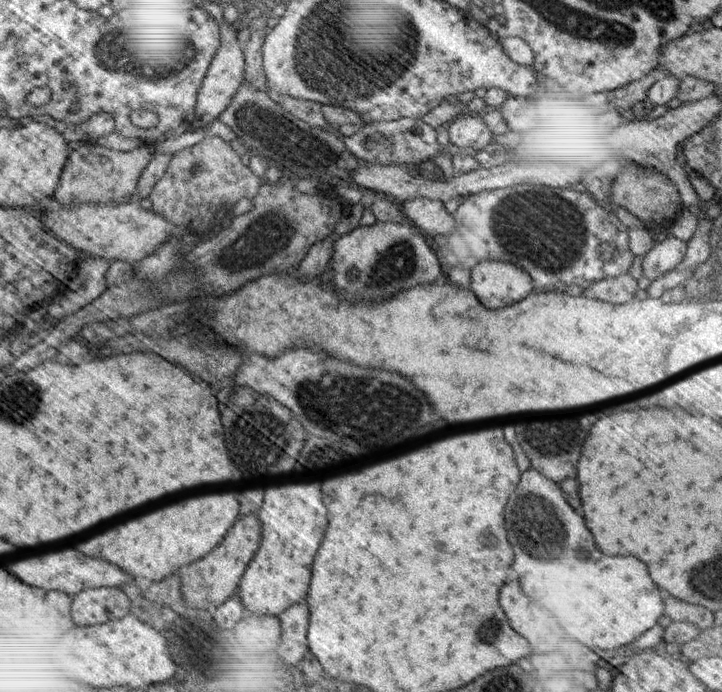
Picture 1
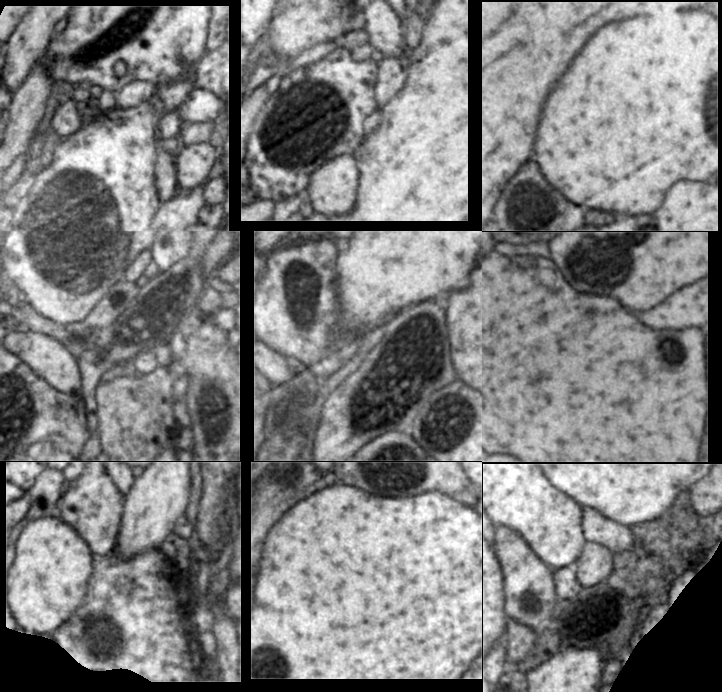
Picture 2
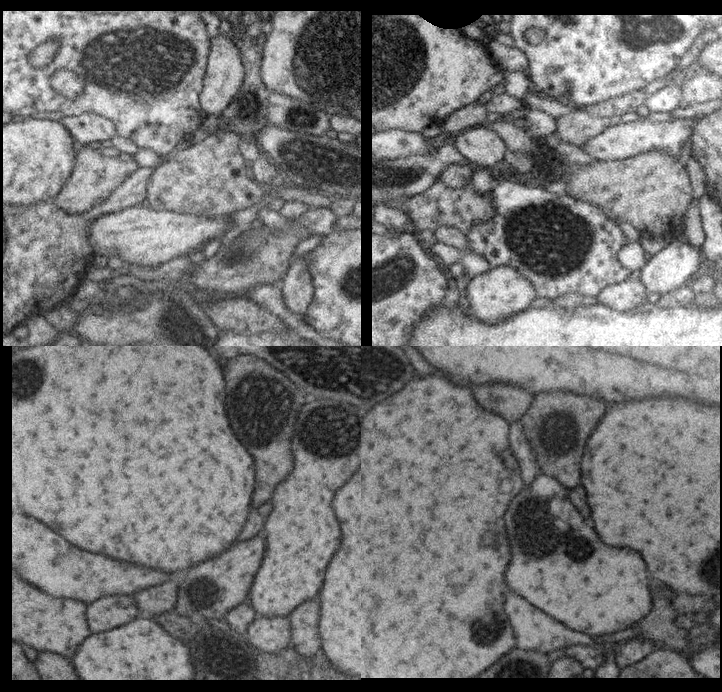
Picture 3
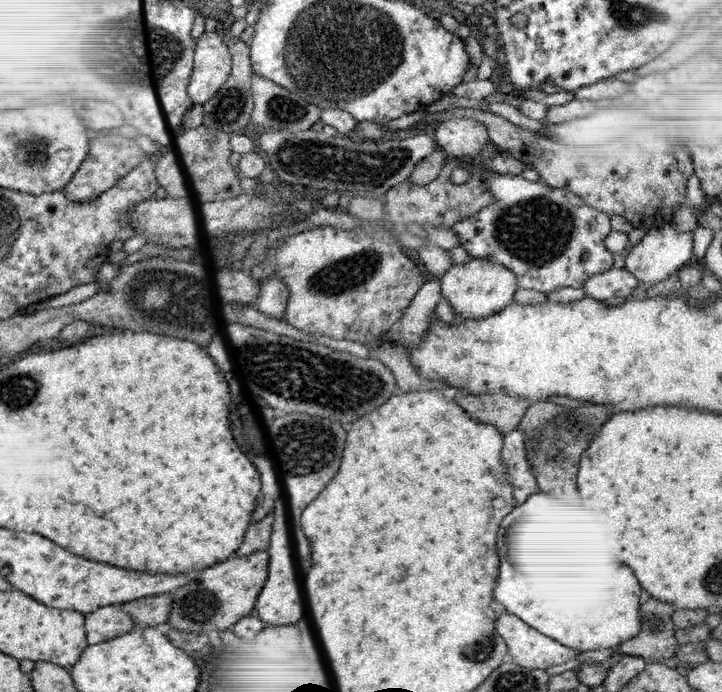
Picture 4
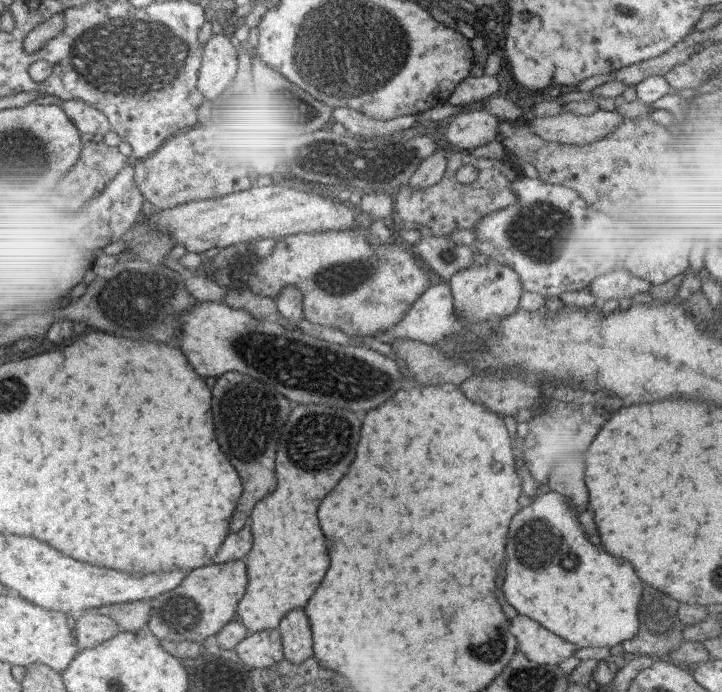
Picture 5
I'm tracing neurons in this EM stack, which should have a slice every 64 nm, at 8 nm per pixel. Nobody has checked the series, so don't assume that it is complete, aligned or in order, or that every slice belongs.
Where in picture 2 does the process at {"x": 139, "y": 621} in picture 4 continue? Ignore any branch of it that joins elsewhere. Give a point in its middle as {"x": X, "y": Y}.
{"x": 522, "y": 639}

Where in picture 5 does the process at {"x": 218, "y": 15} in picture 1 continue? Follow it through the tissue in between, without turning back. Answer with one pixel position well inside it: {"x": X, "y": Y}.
{"x": 219, "y": 59}

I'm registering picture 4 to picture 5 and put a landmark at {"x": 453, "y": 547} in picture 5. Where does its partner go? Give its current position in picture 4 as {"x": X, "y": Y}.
{"x": 441, "y": 550}

